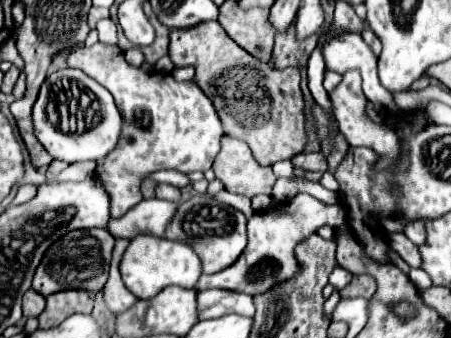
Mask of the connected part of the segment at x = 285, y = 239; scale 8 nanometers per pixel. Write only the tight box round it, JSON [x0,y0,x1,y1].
[197,193,347,295]

